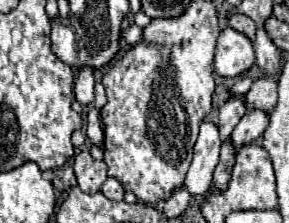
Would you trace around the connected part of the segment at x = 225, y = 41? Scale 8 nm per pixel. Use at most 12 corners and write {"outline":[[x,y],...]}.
{"outline":[[231,27],[217,39],[213,67],[237,77],[255,63],[253,43]]}

